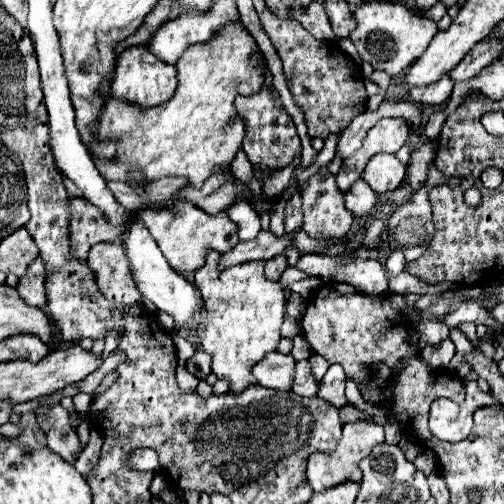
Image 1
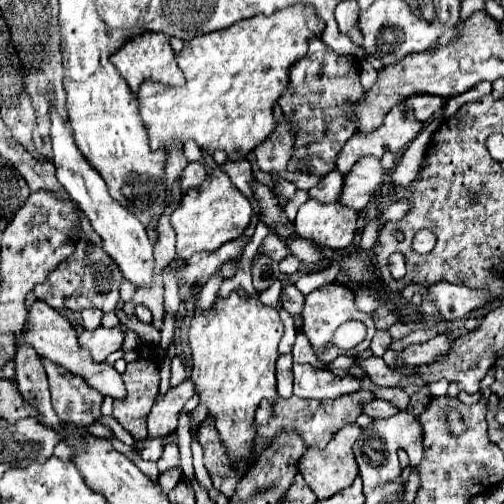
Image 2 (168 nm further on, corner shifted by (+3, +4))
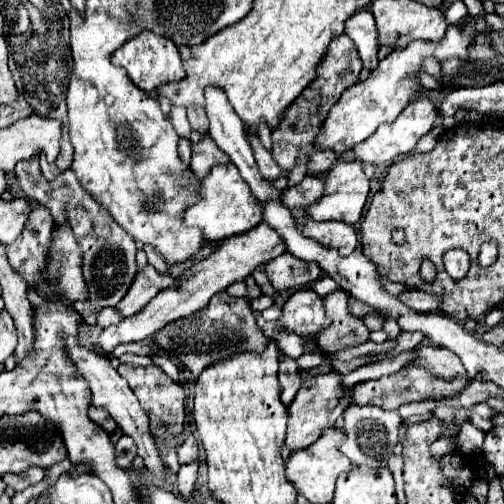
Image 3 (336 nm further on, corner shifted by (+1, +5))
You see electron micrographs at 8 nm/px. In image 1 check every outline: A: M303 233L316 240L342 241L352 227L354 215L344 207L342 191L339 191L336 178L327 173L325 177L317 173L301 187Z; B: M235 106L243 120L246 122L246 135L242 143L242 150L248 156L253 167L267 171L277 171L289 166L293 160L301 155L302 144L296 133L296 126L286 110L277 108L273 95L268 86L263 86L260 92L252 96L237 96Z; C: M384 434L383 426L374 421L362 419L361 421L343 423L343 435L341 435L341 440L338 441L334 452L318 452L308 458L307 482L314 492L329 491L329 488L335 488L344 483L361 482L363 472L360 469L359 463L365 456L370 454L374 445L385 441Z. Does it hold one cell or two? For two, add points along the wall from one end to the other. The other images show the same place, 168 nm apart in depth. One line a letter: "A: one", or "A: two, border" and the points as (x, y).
A: one
B: one
C: one

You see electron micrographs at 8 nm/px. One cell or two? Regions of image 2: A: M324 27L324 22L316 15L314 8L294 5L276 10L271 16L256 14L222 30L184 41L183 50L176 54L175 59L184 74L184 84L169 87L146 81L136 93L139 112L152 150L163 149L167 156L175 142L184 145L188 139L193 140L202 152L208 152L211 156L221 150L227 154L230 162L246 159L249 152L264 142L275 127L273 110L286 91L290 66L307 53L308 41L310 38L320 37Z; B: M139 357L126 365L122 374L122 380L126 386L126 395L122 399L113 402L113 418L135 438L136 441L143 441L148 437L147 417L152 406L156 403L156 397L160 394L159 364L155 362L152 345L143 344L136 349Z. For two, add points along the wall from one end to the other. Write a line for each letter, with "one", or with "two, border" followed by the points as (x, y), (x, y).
A: one
B: one

